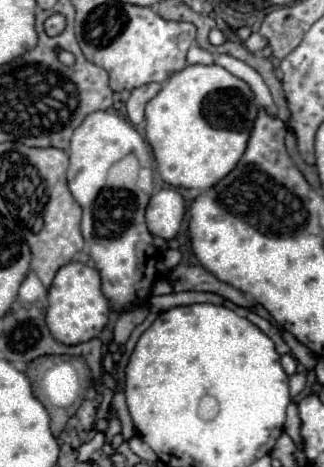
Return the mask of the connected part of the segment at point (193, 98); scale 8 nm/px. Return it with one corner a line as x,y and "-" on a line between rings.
188,65
182,71
174,73
160,93
146,105
146,139
152,145
160,177
174,185
186,189
210,189
216,185
226,173
234,169
240,161
254,119
258,113
258,105
250,87
228,73
224,67
218,65

